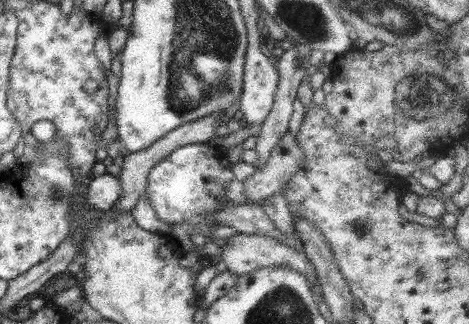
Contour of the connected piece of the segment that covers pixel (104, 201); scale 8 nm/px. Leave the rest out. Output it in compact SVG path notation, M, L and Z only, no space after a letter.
M109 173L93 178L84 194L85 206L103 212L110 211L121 197L121 186L121 180Z

